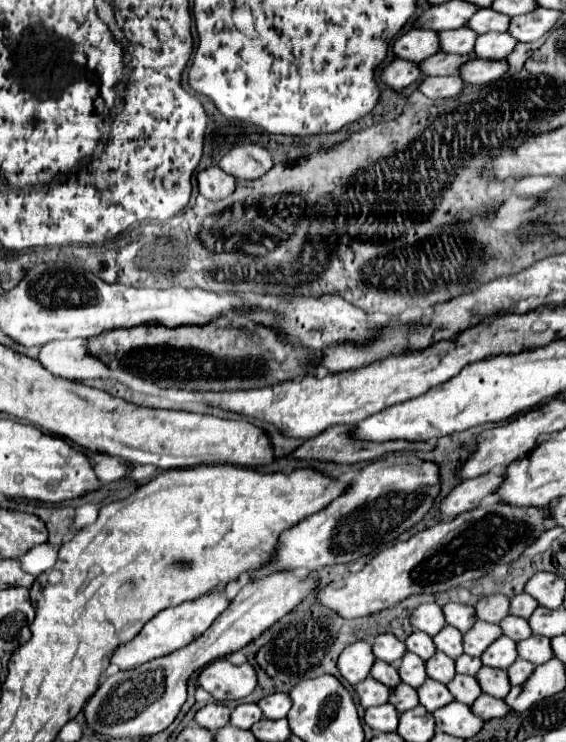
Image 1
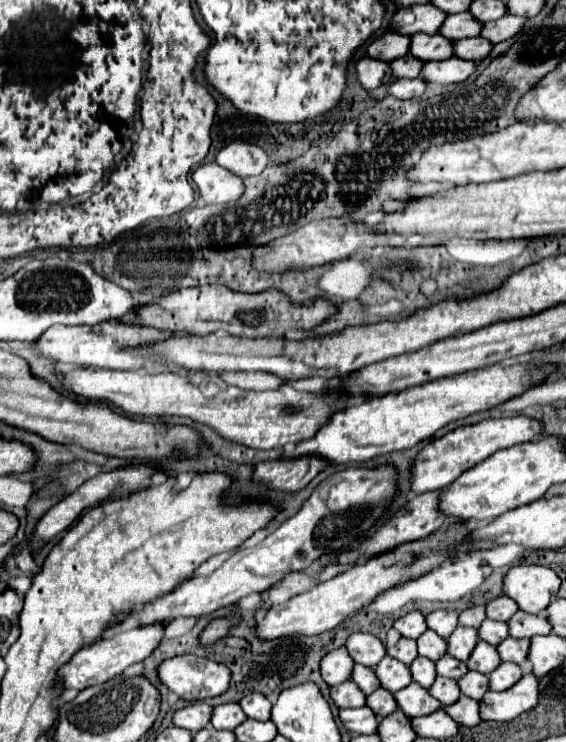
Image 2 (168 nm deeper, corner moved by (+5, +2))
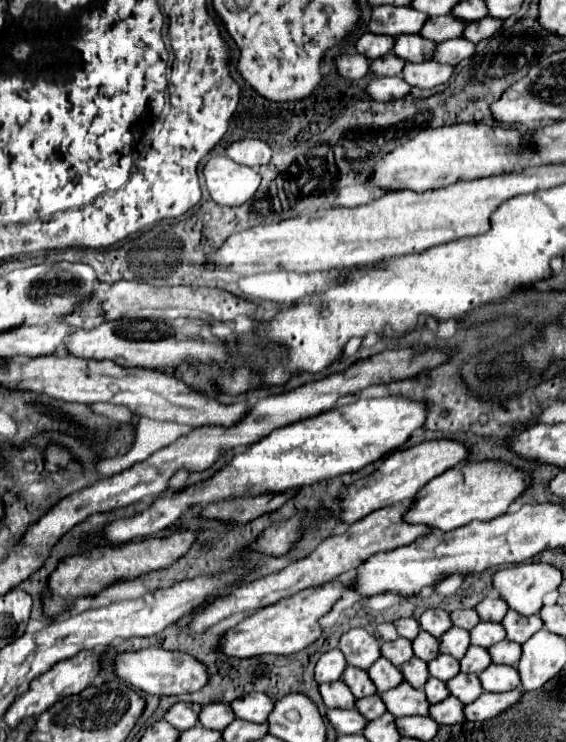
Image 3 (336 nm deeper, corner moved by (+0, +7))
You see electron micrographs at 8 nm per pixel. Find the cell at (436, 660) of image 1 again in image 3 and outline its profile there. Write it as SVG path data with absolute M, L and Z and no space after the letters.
M414 656L406 664L402 664L402 674L404 674L404 680L410 682L414 688L422 688L426 684L426 680L430 678L428 676L428 662Z

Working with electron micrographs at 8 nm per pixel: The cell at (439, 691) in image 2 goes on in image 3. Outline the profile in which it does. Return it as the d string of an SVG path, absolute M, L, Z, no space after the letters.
M436 678L428 680L428 684L424 686L424 692L426 692L430 704L436 704L436 702L442 702L444 698L448 698L448 686L446 686L446 682L436 680Z

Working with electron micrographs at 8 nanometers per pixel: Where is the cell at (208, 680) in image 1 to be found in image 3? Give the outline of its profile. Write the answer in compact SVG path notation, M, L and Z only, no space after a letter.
M146 648L140 652L126 652L118 654L116 658L116 674L132 684L134 688L146 692L146 694L160 694L160 696L180 696L180 694L192 694L204 688L210 680L208 668L204 662L196 660L194 656L186 652L170 652L162 648Z

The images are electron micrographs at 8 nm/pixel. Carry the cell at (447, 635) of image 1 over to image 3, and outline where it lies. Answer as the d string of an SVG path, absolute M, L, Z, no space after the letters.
M420 632L414 642L412 642L412 648L414 648L414 654L420 656L422 660L430 662L434 660L438 654L440 654L440 640L434 638L432 634L428 632Z

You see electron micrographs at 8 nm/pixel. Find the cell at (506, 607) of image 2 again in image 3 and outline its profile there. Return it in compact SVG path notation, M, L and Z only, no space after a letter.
M484 598L476 606L476 612L480 614L482 620L500 622L504 618L504 612L508 612L508 604L504 604L504 600L500 600L500 598Z

